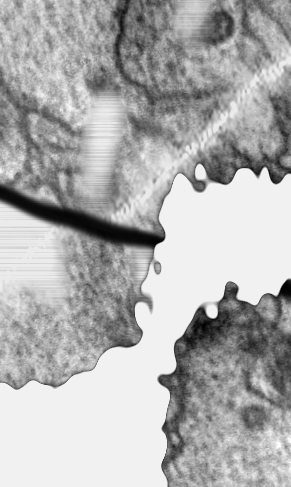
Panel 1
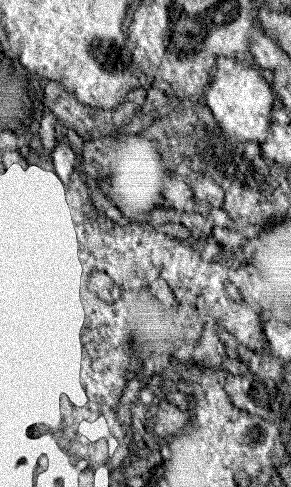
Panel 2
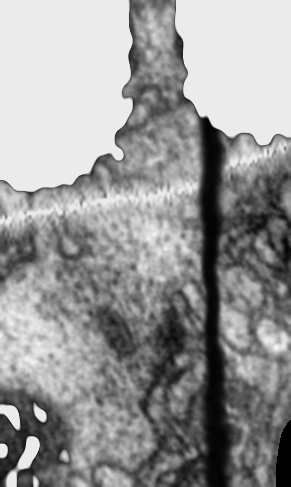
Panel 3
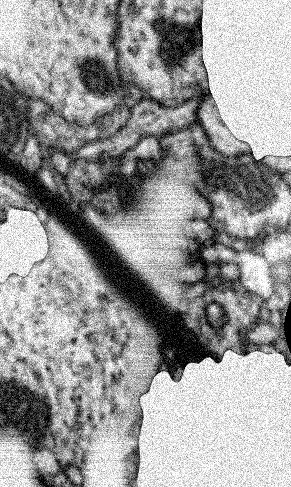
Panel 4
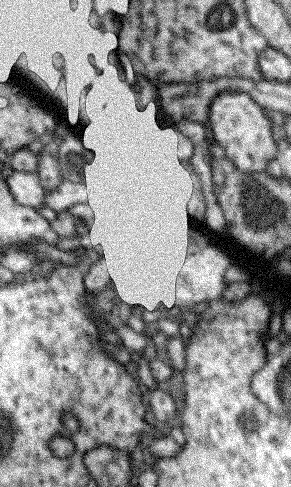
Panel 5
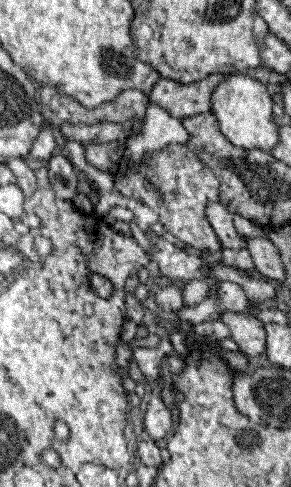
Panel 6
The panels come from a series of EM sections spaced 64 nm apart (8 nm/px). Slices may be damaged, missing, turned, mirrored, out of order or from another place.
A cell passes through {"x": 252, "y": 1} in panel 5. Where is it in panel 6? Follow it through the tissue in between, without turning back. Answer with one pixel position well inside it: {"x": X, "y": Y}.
{"x": 280, "y": 21}

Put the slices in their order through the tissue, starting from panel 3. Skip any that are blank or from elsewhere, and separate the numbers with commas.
3, 2, 4, 6, 1, 5

